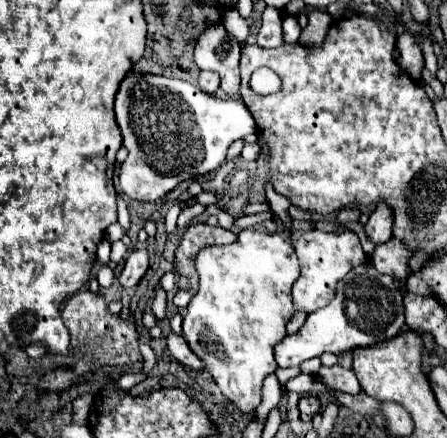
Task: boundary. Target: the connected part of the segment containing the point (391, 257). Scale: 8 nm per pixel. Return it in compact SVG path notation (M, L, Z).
M390 238L384 244L378 244L372 254L372 264L380 274L388 274L394 280L404 282L408 276L408 262L412 258L412 250L398 238Z

